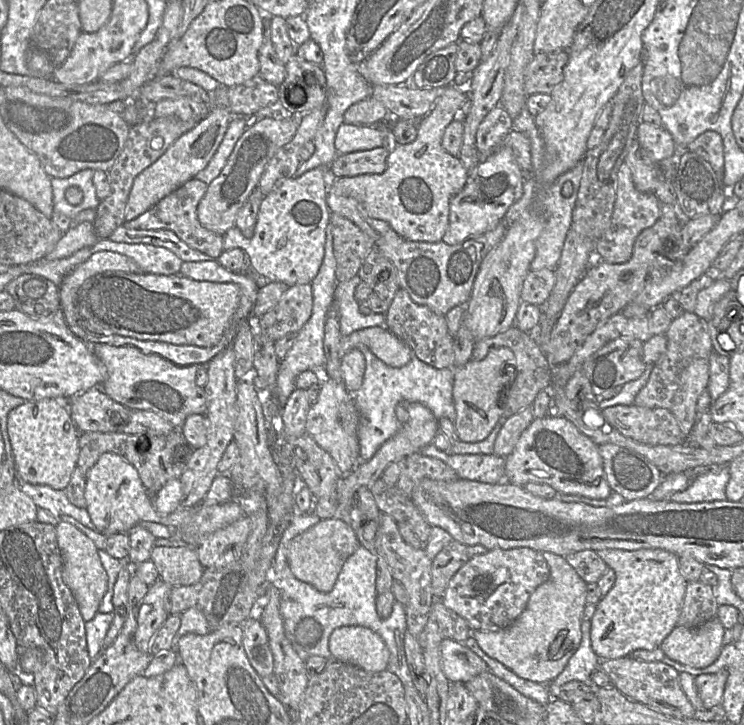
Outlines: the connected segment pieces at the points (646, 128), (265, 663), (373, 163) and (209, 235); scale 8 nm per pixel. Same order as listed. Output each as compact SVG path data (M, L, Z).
M642 122L637 130L640 146L657 163L677 157L679 152L672 135L664 127L655 127Z
M251 616L242 627L243 646L251 666L261 678L271 675L274 672L274 659L262 623Z
M381 146L371 150L339 154L329 166L331 178L381 174L386 170L391 148Z
M195 177L166 195L154 206L135 219L124 222L126 228L137 230L170 230L191 248L217 259L223 250L223 236L204 228L197 217L197 207L207 191L208 185Z

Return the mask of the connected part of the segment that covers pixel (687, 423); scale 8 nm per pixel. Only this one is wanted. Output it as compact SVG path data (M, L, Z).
M684 312L674 319L665 336L666 350L654 364L646 385L635 398L634 405L669 410L677 419L683 434L688 437L695 422L698 397L707 390L709 358L713 352L713 344L707 321L694 312Z

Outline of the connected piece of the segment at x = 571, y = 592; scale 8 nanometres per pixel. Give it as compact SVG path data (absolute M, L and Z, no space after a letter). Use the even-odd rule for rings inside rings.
M541 553L550 570L549 578L531 594L523 612L503 629L475 630L472 636L488 656L516 675L545 685L562 672L580 644L587 583L563 556Z

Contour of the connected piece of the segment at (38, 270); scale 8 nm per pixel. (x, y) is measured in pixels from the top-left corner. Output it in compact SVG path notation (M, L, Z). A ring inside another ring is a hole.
M85 247L67 258L57 260L40 259L36 262L23 265L24 273L43 276L59 287L64 278L91 255L92 250L90 250L90 247Z

